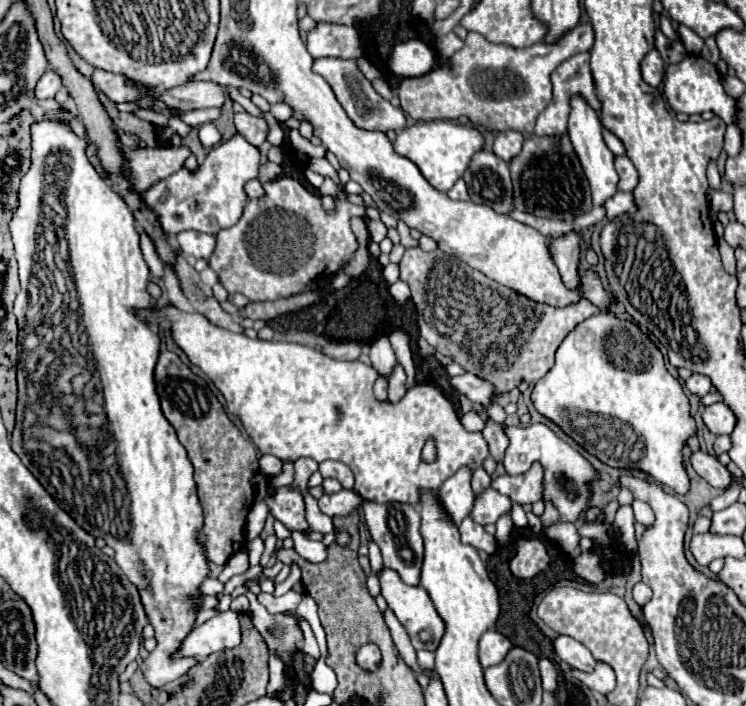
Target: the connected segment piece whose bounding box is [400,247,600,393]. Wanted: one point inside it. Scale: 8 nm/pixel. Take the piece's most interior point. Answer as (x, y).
(503, 337)

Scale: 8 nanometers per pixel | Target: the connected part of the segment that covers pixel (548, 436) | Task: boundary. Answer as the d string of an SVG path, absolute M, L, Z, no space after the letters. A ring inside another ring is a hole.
M536 423L536 425L514 425L504 427L504 433L508 435L508 451L504 457L504 467L508 475L526 473L532 463L540 463L544 467L544 501L552 501L552 505L560 513L562 523L576 523L584 511L590 507L592 497L592 483L598 481L598 471L592 467L592 463L582 457L574 447L570 447L566 441L562 441L548 425Z

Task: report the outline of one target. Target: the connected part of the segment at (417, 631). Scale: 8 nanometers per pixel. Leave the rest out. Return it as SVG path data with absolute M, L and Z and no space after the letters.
M384 569L378 575L378 579L380 579L380 585L382 585L382 597L386 599L388 607L396 613L398 621L406 627L414 649L436 651L436 647L438 647L438 643L440 643L440 639L444 635L444 621L440 619L438 611L434 609L430 595L422 587L410 587L406 583L402 583L402 579L392 569Z

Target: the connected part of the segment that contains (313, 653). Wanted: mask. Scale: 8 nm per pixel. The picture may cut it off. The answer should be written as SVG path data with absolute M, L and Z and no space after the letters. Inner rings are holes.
M299 617L299 619L300 626L304 633L304 641L300 643L300 649L309 654L315 660L318 660L321 654L311 626L304 618Z

